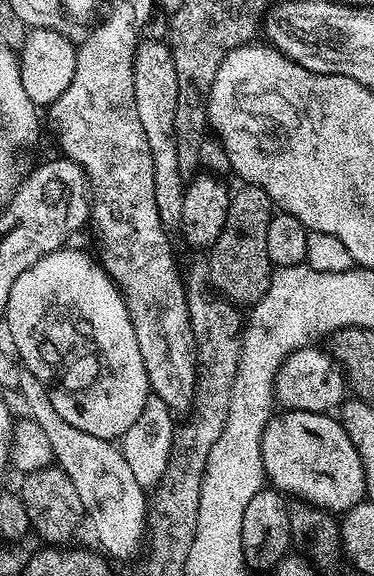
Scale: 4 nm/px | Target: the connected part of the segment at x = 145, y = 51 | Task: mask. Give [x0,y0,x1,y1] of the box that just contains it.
[134,41,186,229]

